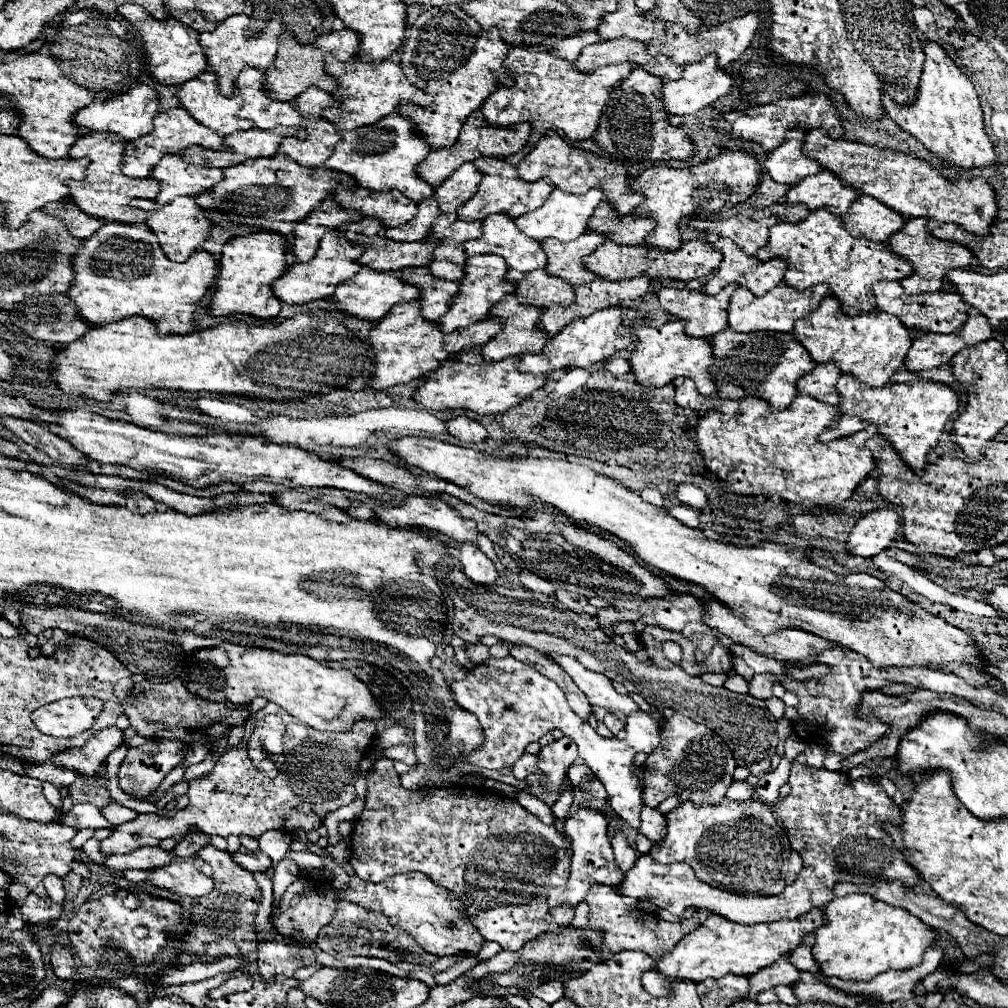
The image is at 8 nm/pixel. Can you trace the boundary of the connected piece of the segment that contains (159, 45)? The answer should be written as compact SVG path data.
M120 5L118 13L128 19L136 31L142 37L144 49L146 49L146 59L148 59L148 69L150 73L164 85L182 85L184 81L190 81L198 77L202 71L208 67L208 59L204 55L204 49L198 41L198 31L182 25L176 17L168 17L164 21L158 21L146 13L140 5Z

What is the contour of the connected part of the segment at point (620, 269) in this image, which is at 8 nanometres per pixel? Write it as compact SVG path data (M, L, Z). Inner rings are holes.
M694 237L688 243L684 243L680 249L676 251L664 251L664 249L656 249L656 247L648 247L648 245L618 245L610 239L606 239L590 257L586 257L586 267L590 271L594 271L598 277L604 279L632 279L632 277L640 277L640 275L648 275L652 279L662 277L662 279L680 279L680 281L688 281L688 279L696 279L696 277L704 277L710 271L714 271L722 261L722 255L716 251L716 247L708 241L704 241L702 237Z

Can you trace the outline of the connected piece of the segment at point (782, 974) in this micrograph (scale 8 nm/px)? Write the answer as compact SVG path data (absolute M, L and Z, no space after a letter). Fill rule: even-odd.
M784 955L750 977L748 995L742 999L756 999L760 991L772 989L774 985L792 985L794 981L798 981L798 977L800 977L800 971L790 963L790 955Z

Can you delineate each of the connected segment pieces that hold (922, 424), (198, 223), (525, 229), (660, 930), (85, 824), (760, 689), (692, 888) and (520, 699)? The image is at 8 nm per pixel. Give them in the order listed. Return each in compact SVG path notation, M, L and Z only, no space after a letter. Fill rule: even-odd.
M844 373L838 379L838 391L842 393L842 401L840 401L840 409L844 411L842 419L836 421L834 425L826 427L820 435L820 441L830 441L830 439L838 439L838 437L846 437L856 433L858 429L864 429L866 425L876 425L878 431L894 445L894 449L902 455L902 459L920 475L924 473L924 467L928 463L928 453L938 445L940 435L944 433L944 427L950 419L956 417L958 409L960 409L960 395L958 391L954 391L952 387L938 383L938 381L914 381L914 383L888 383L884 387L870 387L866 383L862 383L858 377Z
M186 195L186 197L176 197L174 201L160 205L154 203L154 199L134 199L132 205L144 209L148 213L146 223L150 225L150 229L156 233L158 243L162 245L164 253L172 259L172 261L186 261L210 235L212 229L212 221L206 217L208 211L196 205L196 199Z
M598 185L582 195L566 193L556 187L538 211L530 211L522 217L516 217L516 225L518 225L518 229L522 229L522 233L526 233L538 241L544 241L548 237L556 237L560 241L572 241L572 239L580 237L582 233L586 233L588 221L594 215L594 209L602 201L602 197L604 197L604 191Z
M594 883L586 895L586 903L590 905L590 917L588 917L588 927L584 931L584 935L588 937L594 953L602 959L608 961L614 953L618 951L642 951L646 955L650 955L652 959L660 959L662 955L670 953L674 949L674 945L690 931L696 929L698 919L690 917L690 919L682 919L676 923L664 921L652 913L634 909L634 907L624 907L622 897L616 893L614 887L604 885L604 883Z
M92 803L74 805L68 815L58 817L60 823L66 823L74 829L110 829L110 821L102 815L102 811Z
M754 675L752 679L750 679L750 695L752 697L758 697L758 699L770 699L772 697L772 687L776 685L776 683L782 683L780 681L782 677L778 677L778 675Z
M798 761L792 763L788 783L790 783L790 793L786 797L778 799L772 805L772 811L774 811L774 817L786 827L786 833L790 837L790 845L792 845L792 849L796 849L802 855L804 867L798 873L798 879L792 885L788 885L780 895L774 895L774 897L744 897L744 895L728 893L728 891L710 887L708 883L700 881L694 875L694 871L690 869L690 865L686 865L686 863L662 865L662 863L654 861L648 853L640 855L636 859L634 867L626 873L624 881L620 883L620 891L628 897L648 899L656 907L666 909L672 915L680 915L686 907L694 907L694 909L708 909L712 913L724 915L730 921L738 921L738 923L748 925L748 923L796 919L796 917L810 911L810 903L822 907L826 903L826 889L832 889L838 881L852 881L852 883L876 881L878 877L882 877L882 863L892 863L892 879L904 881L906 887L914 887L920 881L918 871L914 871L914 867L906 861L904 851L894 845L894 839L884 829L884 823L900 823L902 817L900 817L900 807L884 793L884 789L878 783L874 783L868 777L850 779L846 773L836 773L836 771L828 771L828 769L818 771L818 769L812 769L812 767L802 765Z
M488 659L476 665L464 681L454 681L452 693L460 707L472 711L482 729L484 729L484 747L474 751L462 761L484 769L502 769L514 765L522 755L524 747L532 741L538 741L546 731L560 729L566 737L570 737L578 745L578 755L592 769L592 773L602 781L608 791L612 809L634 829L638 829L638 813L642 809L642 789L638 783L634 755L636 753L654 753L660 743L660 727L650 719L648 713L636 713L626 721L626 739L606 739L598 735L588 723L584 723L568 705L560 687L542 677L530 665L514 659Z

